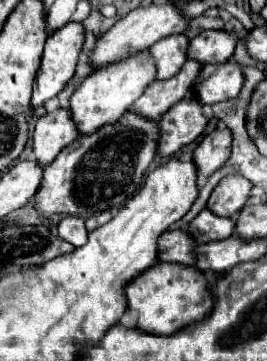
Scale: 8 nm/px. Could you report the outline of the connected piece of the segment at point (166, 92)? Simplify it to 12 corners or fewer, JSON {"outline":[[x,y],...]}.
{"outline":[[187,60],[177,76],[151,82],[131,110],[159,118],[191,94],[201,62]]}

